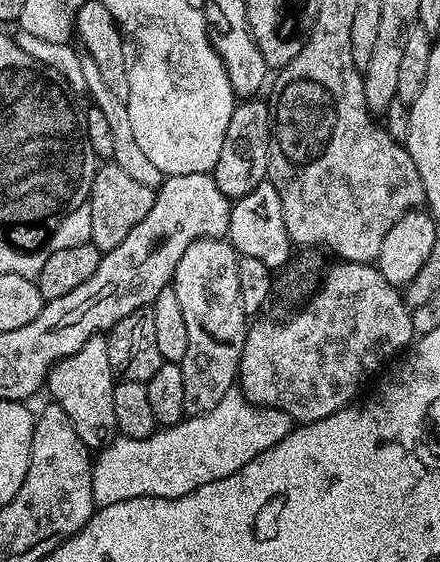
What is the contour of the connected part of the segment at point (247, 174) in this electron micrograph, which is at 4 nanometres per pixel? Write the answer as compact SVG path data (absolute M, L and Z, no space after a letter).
M246 98L235 103L234 113L228 122L228 130L224 133L224 146L220 146L220 158L216 158L216 166L212 173L216 186L224 195L237 198L256 190L260 182L266 179L268 162L270 161L270 141L272 139L272 108L262 98Z

